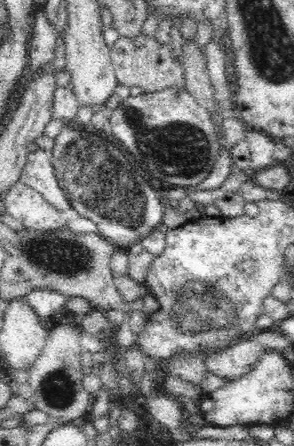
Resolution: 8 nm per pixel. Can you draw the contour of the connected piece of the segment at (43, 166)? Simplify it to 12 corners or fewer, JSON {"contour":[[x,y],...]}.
{"contour":[[45,149],[29,153],[19,181],[62,212],[72,206]]}

